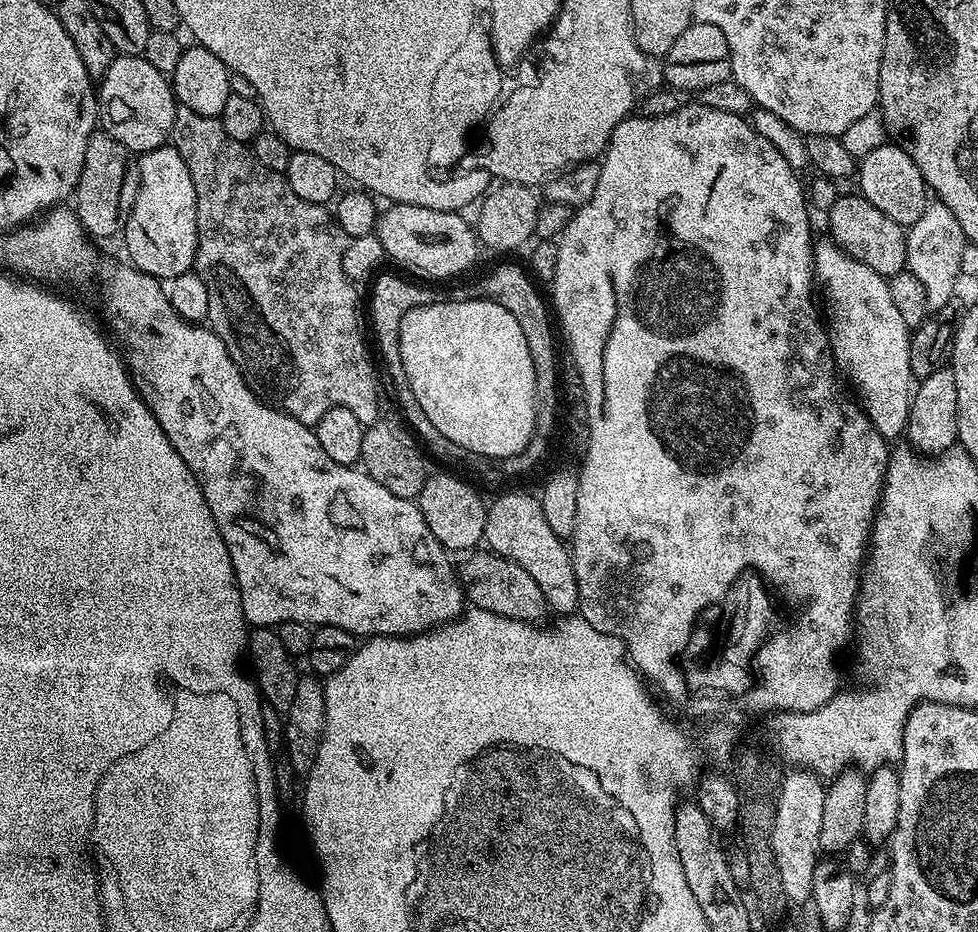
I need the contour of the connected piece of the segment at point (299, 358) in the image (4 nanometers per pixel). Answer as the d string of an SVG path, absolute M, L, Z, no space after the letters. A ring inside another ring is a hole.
M177 107L174 126L170 137L171 147L182 154L182 162L186 162L186 170L190 170L190 178L194 178L194 194L196 195L196 263L194 271L206 282L206 294L210 294L208 307L207 327L222 338L222 346L234 358L234 366L243 374L244 380L261 400L269 403L274 408L279 408L290 418L309 426L315 426L331 408L345 408L366 426L375 424L380 416L380 384L376 381L376 368L368 357L368 348L364 345L364 332L360 329L360 296L357 285L346 278L342 270L342 248L332 237L334 220L329 209L323 204L306 202L306 198L298 198L294 190L290 190L287 175L275 172L262 166L258 158L254 158L248 144L238 142L226 134L222 122L215 116L194 114L194 110Z

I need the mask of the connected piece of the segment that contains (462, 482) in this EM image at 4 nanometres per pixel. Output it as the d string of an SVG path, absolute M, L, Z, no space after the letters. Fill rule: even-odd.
M444 472L437 476L429 475L420 491L418 503L426 526L430 526L430 534L434 534L449 553L457 554L463 548L475 549L483 541L486 500L479 496L481 493L467 479L452 475L447 476Z

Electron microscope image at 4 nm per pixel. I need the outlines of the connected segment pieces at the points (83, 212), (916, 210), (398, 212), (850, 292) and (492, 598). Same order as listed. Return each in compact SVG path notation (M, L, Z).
M93 132L86 146L86 162L82 162L82 174L74 193L76 217L80 219L80 225L89 237L119 237L123 233L130 210L134 206L134 198L138 194L140 175L136 169L137 163L137 157L126 146L122 146L122 142L110 138L108 132Z
M885 142L878 150L870 150L870 154L859 157L858 177L860 176L859 195L866 197L886 218L898 222L901 226L911 226L922 218L922 214L930 203L928 185L922 178L922 170L914 166L914 158L906 154L906 150L897 144Z
M389 203L379 213L374 235L382 242L382 250L389 261L401 264L405 273L444 280L464 272L476 260L477 234L473 225L459 212L426 210L426 206Z
M828 238L813 247L812 270L819 287L820 284L824 287L828 342L832 345L839 375L856 387L858 403L878 432L886 438L901 437L908 426L914 391L910 370L910 328L902 322L890 298L888 280L843 252Z
M476 550L464 565L459 565L458 575L464 586L467 603L472 608L481 608L490 613L514 618L515 620L537 623L548 614L545 595L526 570L516 562L510 562L491 550Z

